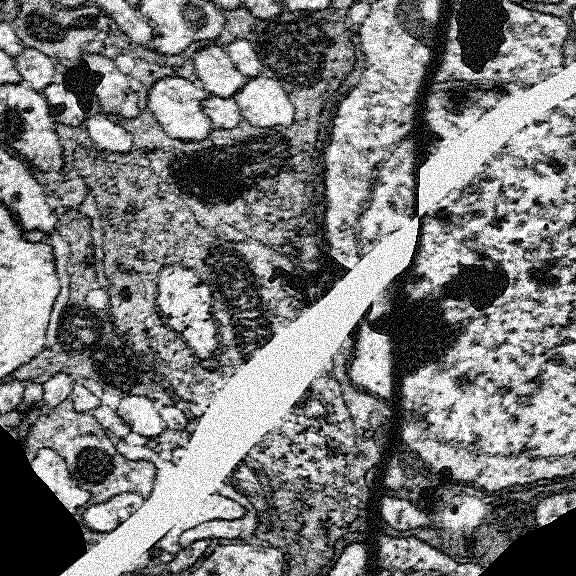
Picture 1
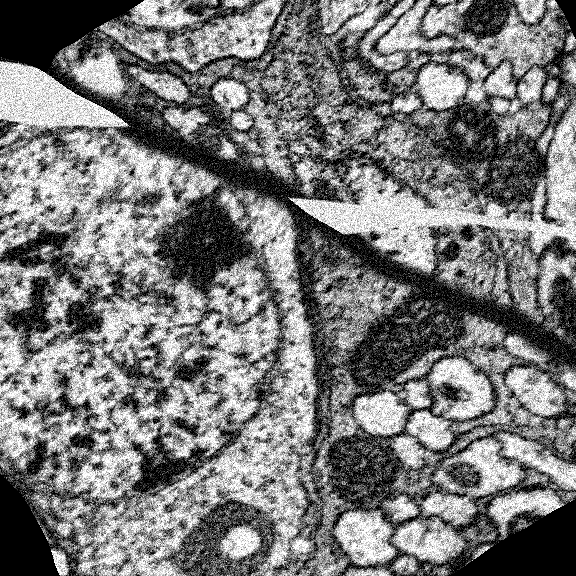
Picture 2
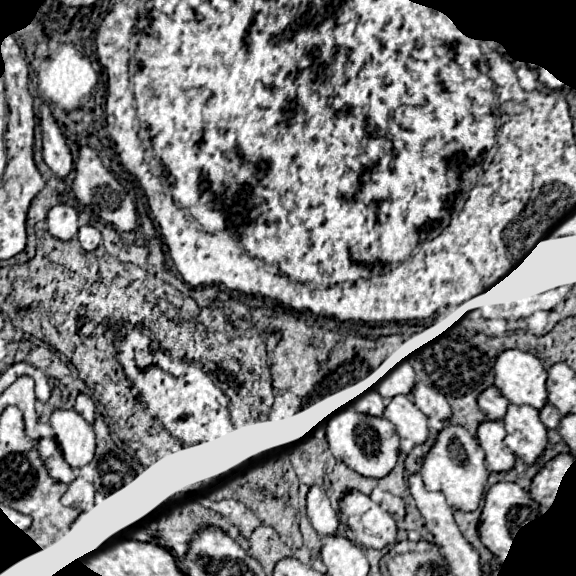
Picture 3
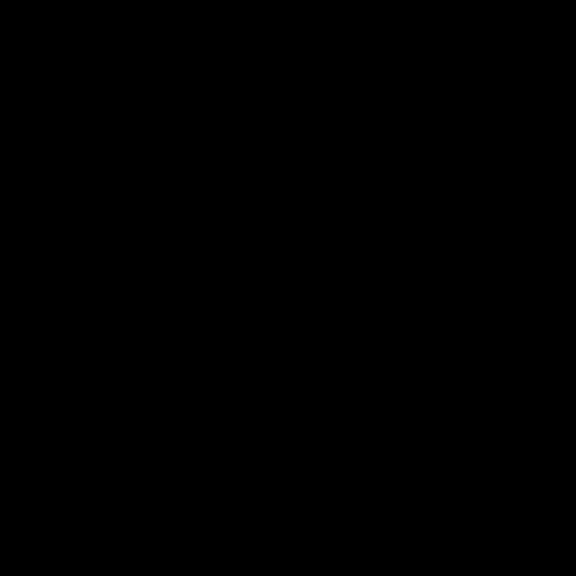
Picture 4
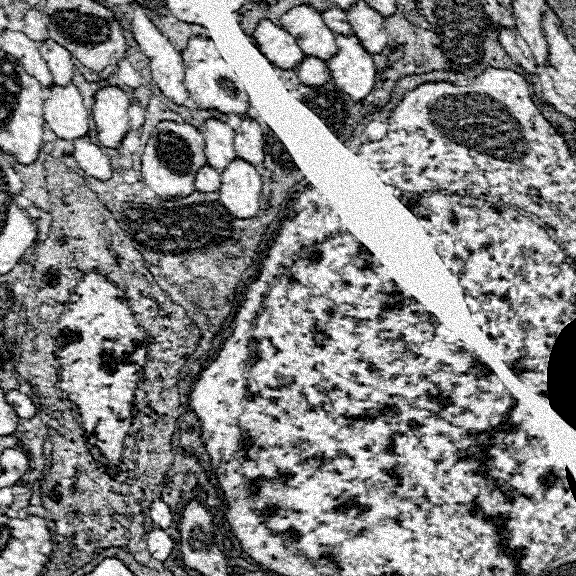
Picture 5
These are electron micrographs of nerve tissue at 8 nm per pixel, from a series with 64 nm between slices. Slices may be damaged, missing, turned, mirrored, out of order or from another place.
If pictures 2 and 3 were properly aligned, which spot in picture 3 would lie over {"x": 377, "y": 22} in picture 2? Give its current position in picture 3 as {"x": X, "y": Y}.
{"x": 4, "y": 365}

